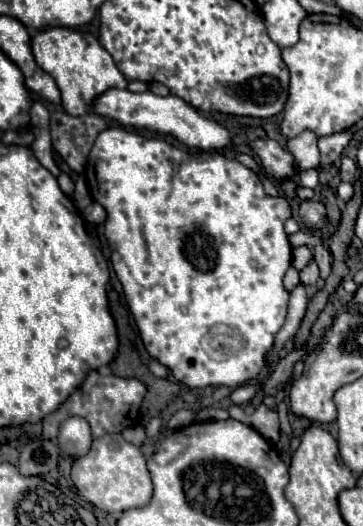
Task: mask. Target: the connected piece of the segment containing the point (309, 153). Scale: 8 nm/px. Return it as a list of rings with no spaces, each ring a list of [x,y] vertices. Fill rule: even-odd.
[[[304,130],[300,136],[288,140],[288,150],[294,154],[298,170],[318,168],[318,136],[310,130]]]

